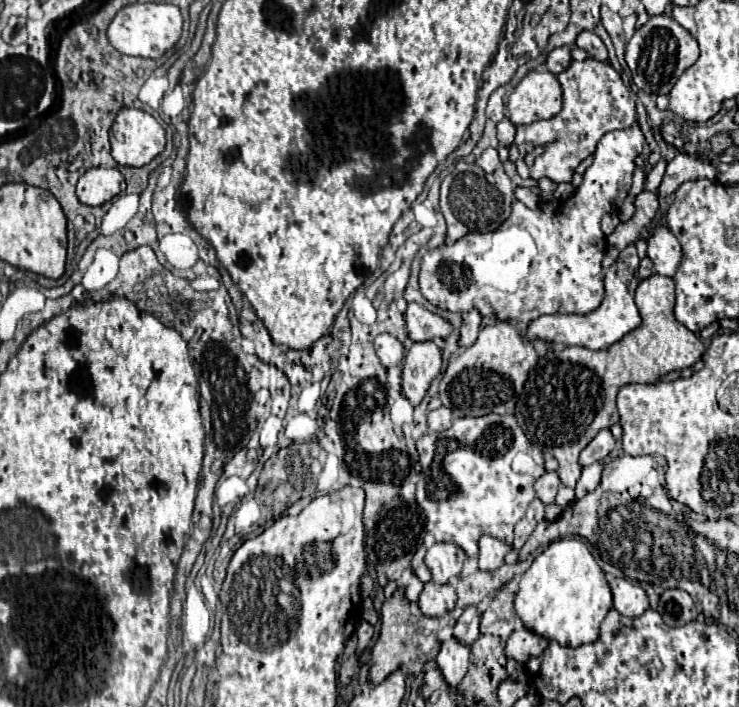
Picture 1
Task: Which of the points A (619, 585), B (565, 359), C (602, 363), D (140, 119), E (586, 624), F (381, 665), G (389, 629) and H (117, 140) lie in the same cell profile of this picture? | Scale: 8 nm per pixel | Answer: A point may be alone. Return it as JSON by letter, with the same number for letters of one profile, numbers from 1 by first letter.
{"A":1,"B":2,"C":2,"D":3,"E":4,"F":5,"G":5,"H":3}

